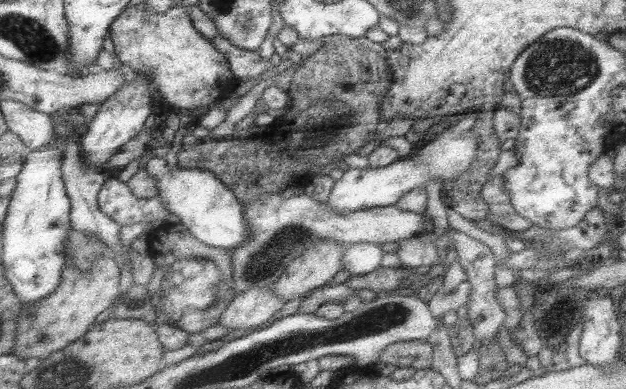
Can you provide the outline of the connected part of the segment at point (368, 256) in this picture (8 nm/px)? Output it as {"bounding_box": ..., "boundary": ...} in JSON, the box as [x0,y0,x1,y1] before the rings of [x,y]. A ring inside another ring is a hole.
{"bounding_box":[342,242,385,275],"boundary":[[[358,242],[348,245],[342,254],[342,269],[348,270],[353,275],[363,275],[373,272],[380,267],[381,257],[385,254],[381,244],[372,242]]]}

